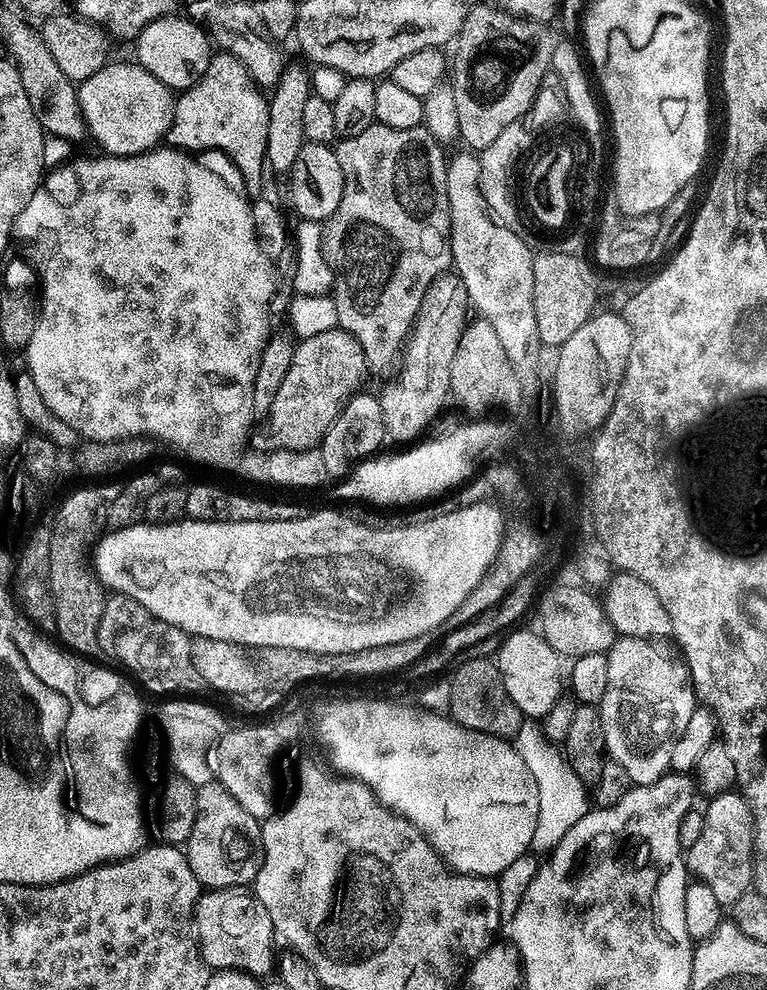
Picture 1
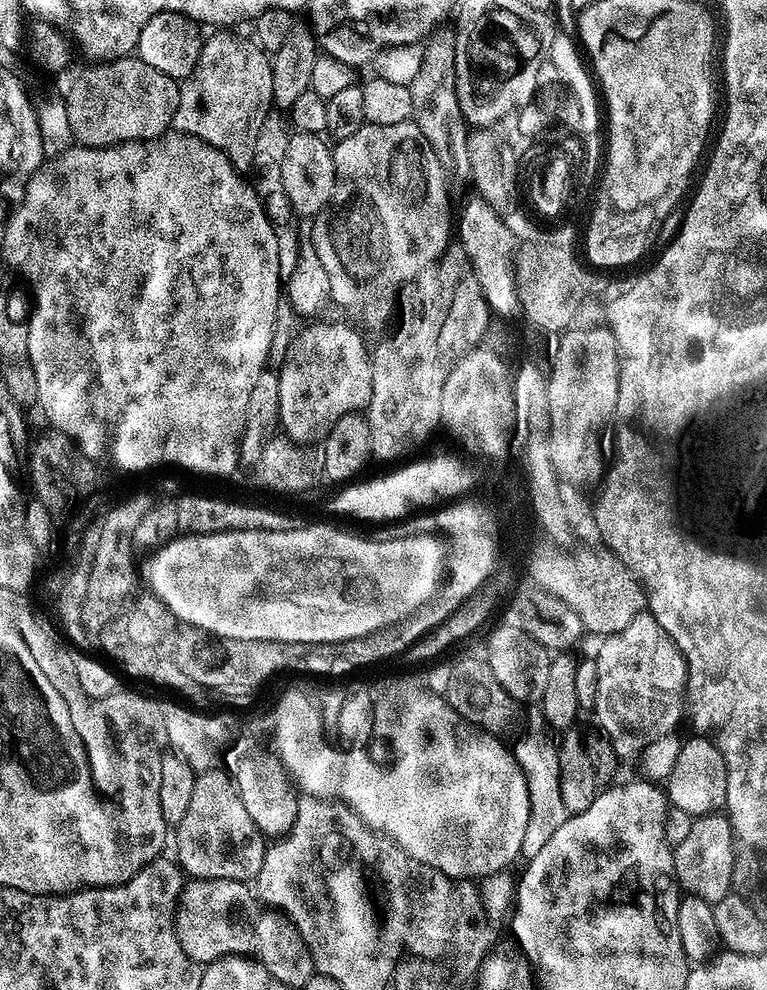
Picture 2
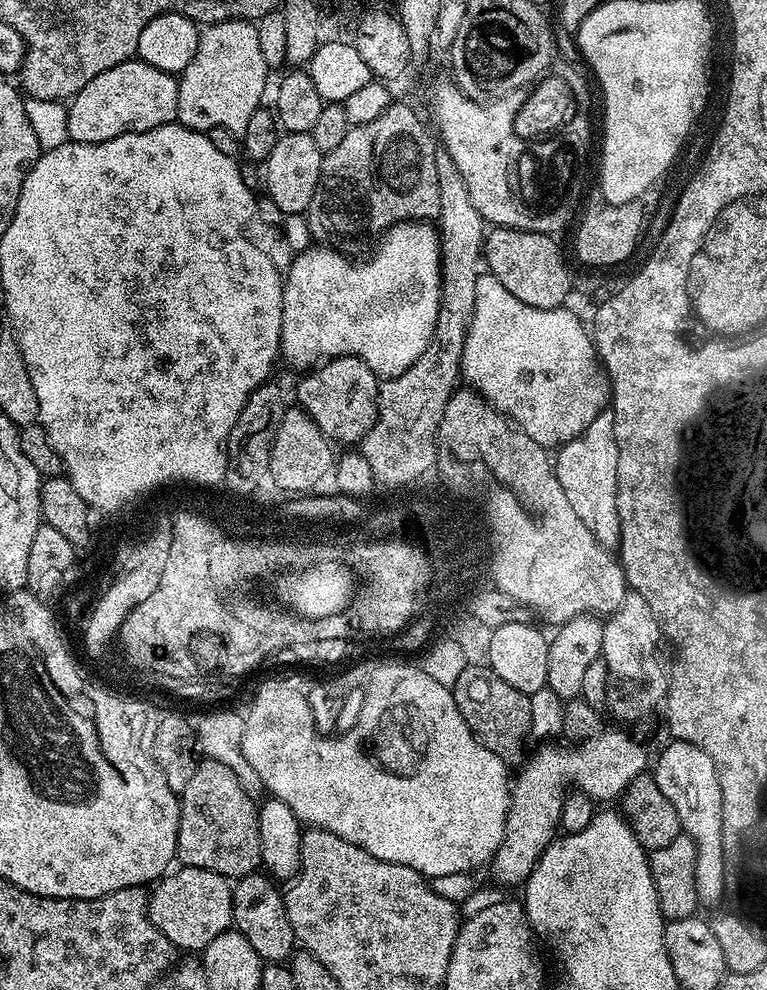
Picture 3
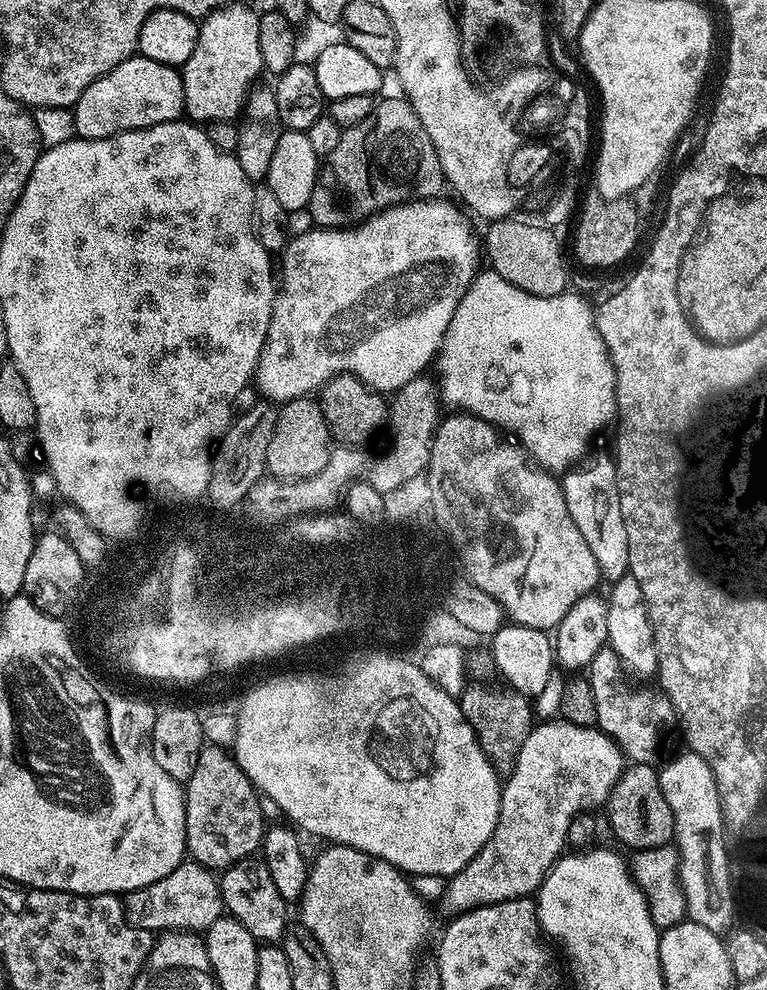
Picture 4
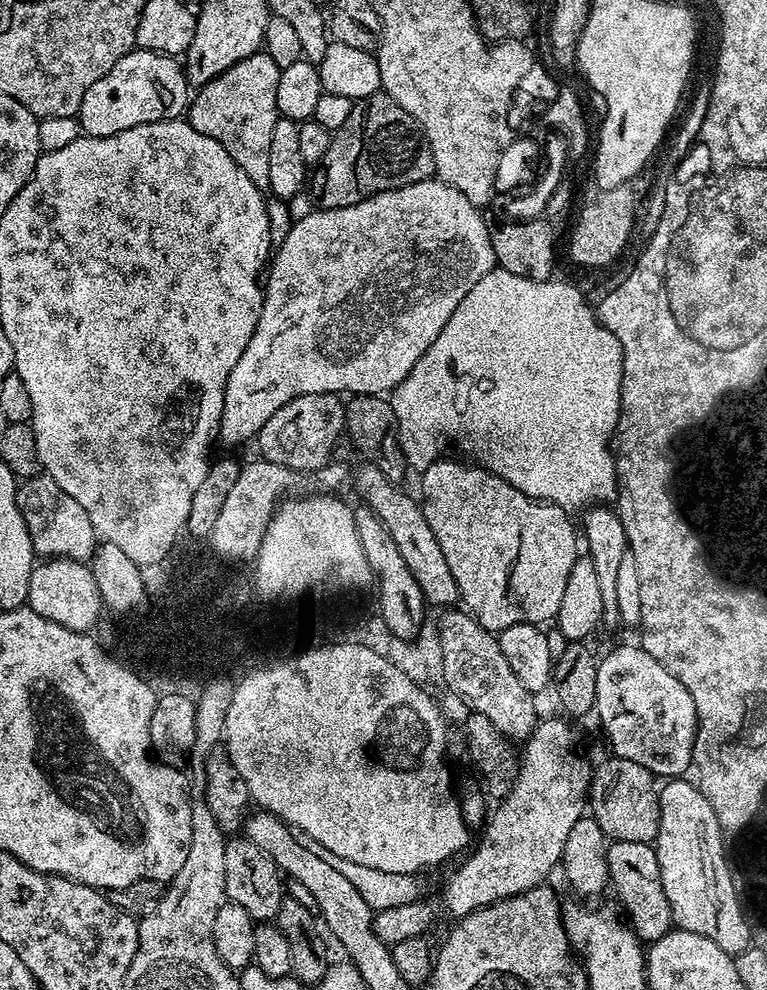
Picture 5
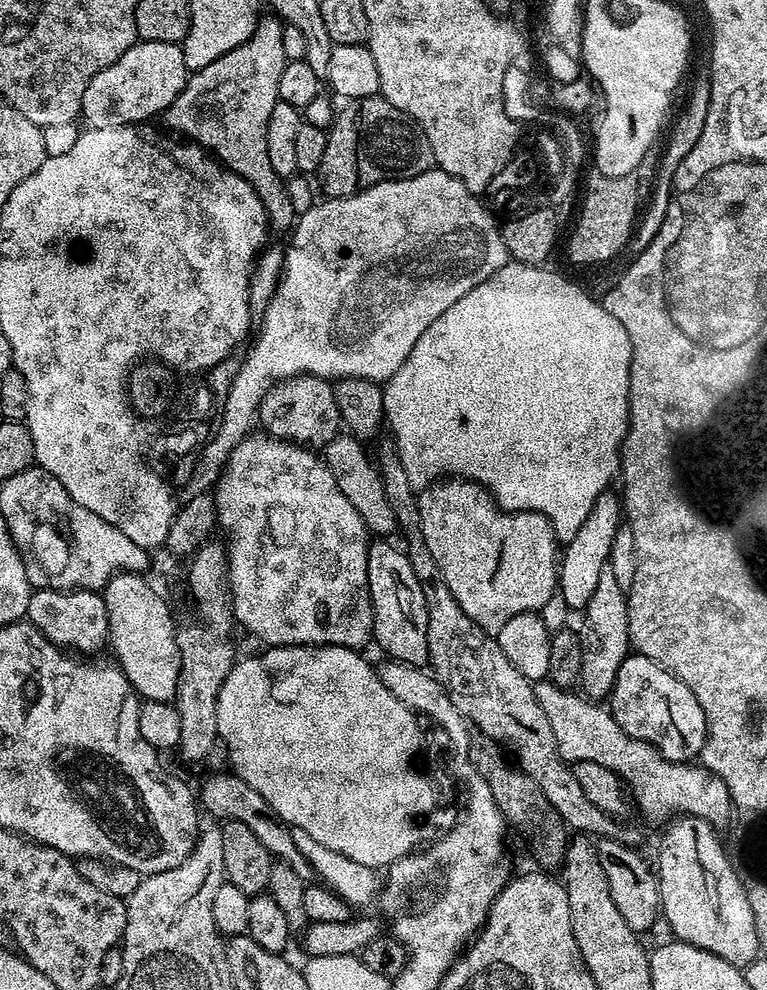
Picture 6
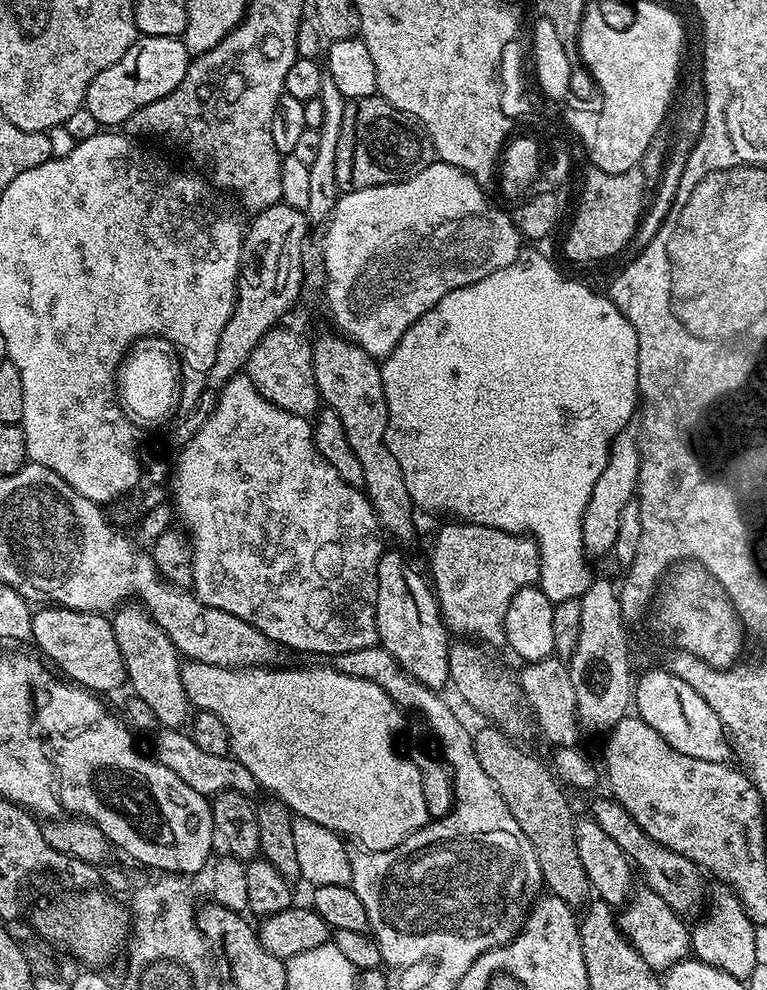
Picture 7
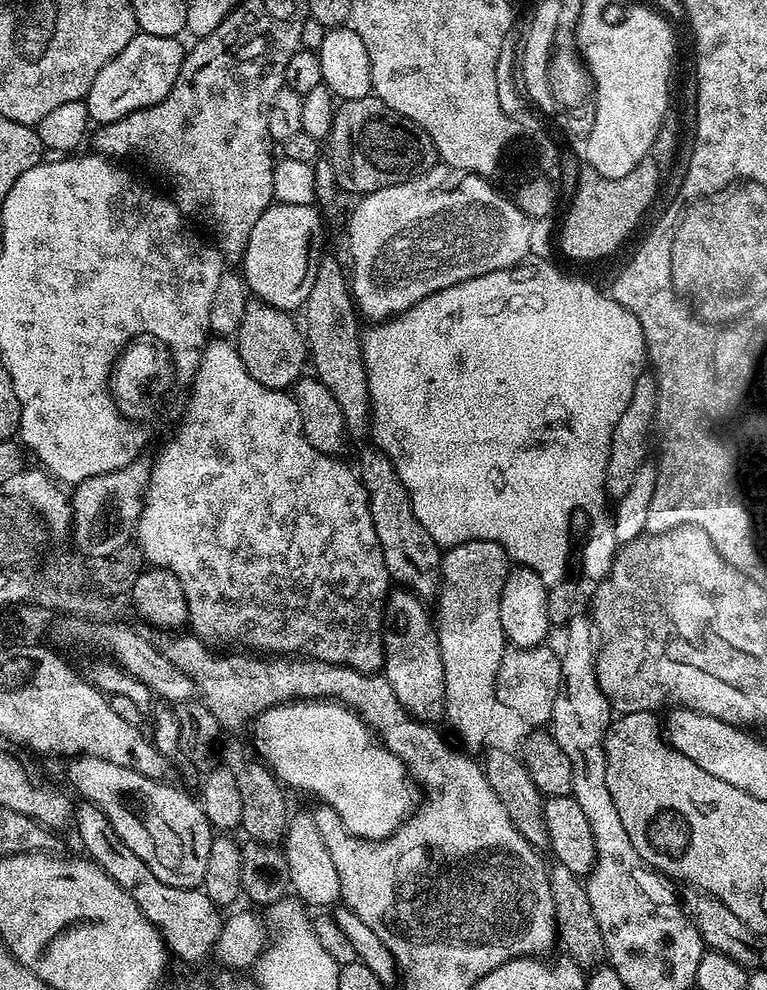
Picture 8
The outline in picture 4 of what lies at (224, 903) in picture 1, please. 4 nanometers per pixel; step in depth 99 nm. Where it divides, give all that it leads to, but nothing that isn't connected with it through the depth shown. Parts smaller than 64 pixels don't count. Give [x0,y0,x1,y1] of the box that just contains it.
[122,862,225,934]

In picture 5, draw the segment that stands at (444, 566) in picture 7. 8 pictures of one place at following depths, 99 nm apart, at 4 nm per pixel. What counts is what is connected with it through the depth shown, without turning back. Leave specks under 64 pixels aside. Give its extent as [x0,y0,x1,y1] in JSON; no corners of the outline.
[418,458,578,634]

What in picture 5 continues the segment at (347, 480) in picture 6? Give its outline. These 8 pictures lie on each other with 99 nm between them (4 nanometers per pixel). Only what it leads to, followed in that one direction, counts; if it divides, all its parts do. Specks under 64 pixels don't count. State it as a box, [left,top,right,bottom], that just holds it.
[354,462,460,610]

